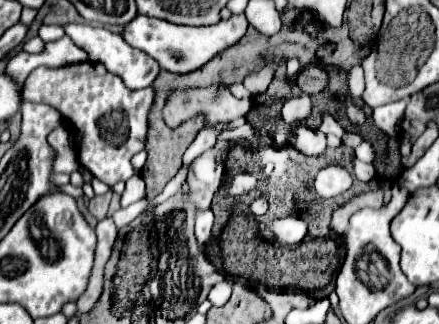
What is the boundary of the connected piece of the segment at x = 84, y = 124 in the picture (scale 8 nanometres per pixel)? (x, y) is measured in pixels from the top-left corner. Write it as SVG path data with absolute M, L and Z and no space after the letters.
M79 62L59 70L41 66L27 76L23 86L23 98L27 102L53 106L65 124L81 134L81 144L75 148L79 164L109 186L115 186L119 180L125 182L135 174L131 156L145 148L147 116L153 96L153 88L127 90L119 76L107 72L97 62Z

